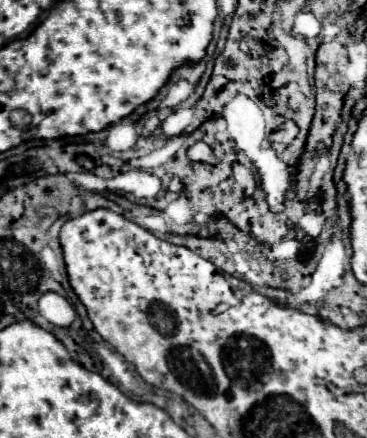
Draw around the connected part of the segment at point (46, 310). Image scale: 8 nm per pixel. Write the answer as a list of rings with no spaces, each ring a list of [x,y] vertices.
[[[48,292],[38,302],[38,312],[54,326],[70,326],[76,312],[68,300],[56,292]]]

